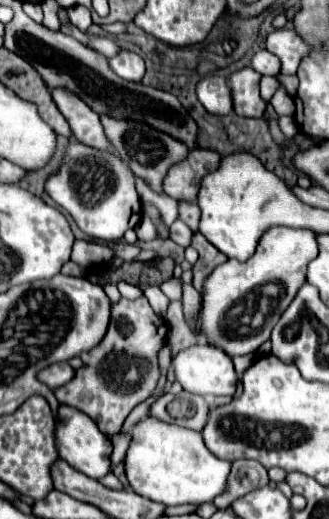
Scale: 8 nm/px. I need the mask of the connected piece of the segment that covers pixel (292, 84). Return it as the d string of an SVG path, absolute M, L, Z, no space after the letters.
M278 74L276 76L276 78L279 80L279 82L281 82L281 84L284 85L288 94L292 98L294 98L296 96L297 89L299 86L299 79L298 79L297 75L288 76L288 75Z

